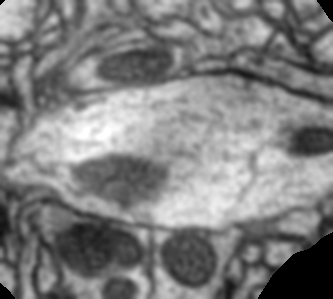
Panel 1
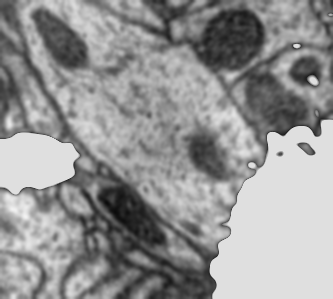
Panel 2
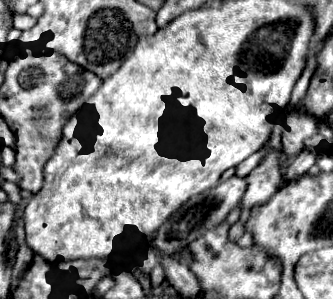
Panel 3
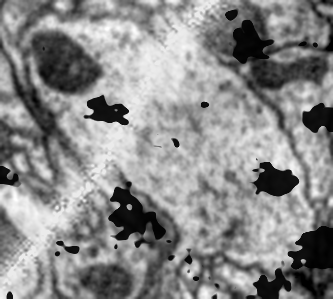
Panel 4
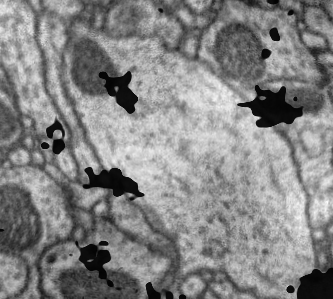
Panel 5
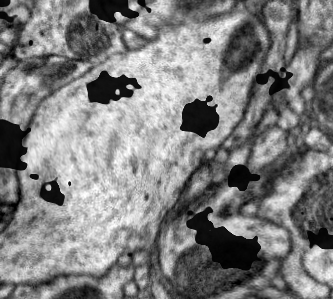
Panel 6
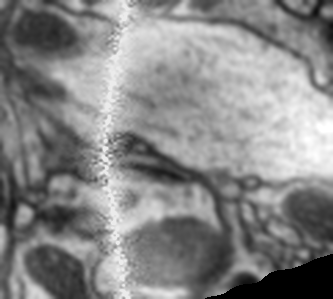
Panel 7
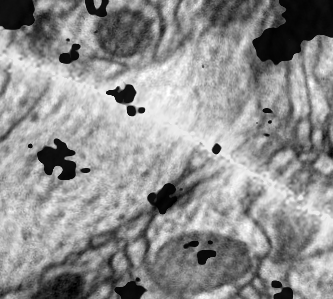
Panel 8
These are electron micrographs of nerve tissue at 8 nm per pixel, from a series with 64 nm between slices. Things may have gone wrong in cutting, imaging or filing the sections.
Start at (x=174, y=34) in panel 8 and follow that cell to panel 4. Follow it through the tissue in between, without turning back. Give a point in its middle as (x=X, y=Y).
(x=161, y=27)

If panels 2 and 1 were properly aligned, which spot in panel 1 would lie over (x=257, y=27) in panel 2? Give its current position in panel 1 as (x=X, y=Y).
(x=185, y=280)

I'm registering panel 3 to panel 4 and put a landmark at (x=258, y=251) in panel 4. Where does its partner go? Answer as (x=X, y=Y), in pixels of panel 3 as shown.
(x=75, y=246)

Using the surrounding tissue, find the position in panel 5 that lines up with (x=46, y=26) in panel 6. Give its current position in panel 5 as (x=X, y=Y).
(x=283, y=47)

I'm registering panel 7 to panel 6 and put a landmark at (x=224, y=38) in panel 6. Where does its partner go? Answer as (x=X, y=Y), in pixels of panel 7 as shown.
(x=48, y=71)

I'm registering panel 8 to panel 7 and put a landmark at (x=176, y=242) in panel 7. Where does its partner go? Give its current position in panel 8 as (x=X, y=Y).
(x=189, y=253)

